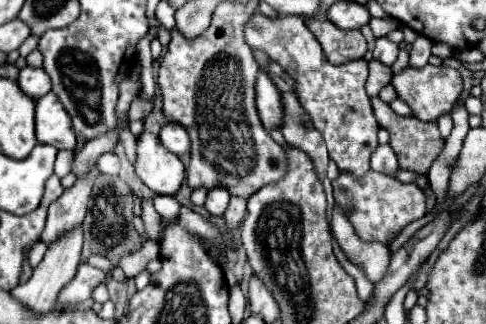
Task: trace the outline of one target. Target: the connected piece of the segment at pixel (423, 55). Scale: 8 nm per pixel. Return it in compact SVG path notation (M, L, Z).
M423 35L417 37L417 41L411 47L411 57L409 57L409 65L413 67L425 67L427 61L431 57L431 41Z

